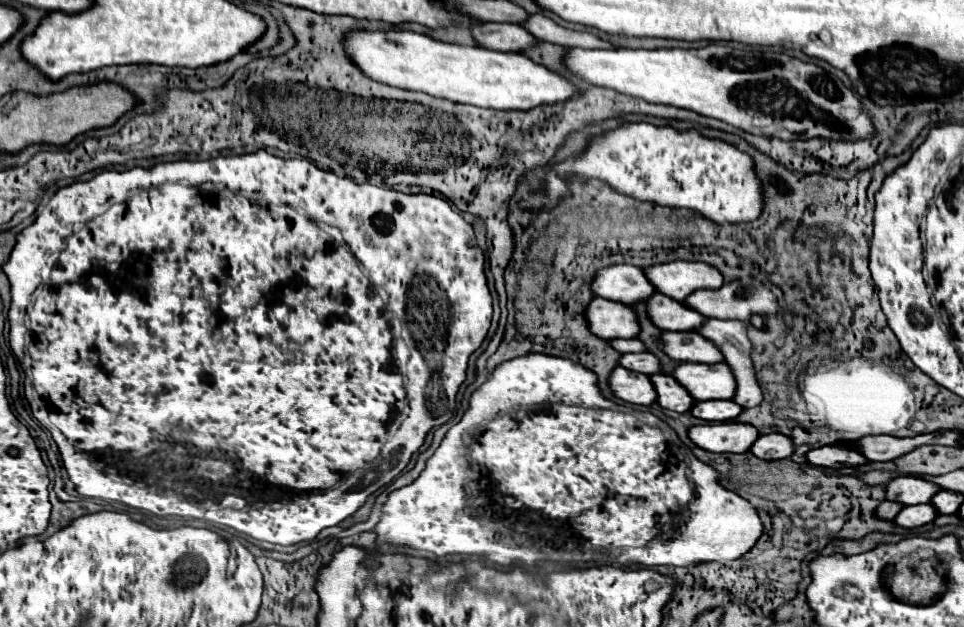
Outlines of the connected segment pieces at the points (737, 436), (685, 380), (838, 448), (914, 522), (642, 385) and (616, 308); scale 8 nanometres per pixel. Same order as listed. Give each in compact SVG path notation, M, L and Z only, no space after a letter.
M723 422L693 426L689 438L709 452L745 452L759 438L759 432L751 424Z
M725 362L677 366L673 376L695 400L731 400L735 396L735 376Z
M843 442L837 444L827 444L817 450L809 450L807 460L813 466L825 466L825 468L845 468L845 466L861 466L867 464L869 460L863 460L859 452L851 452L843 448Z
M917 504L917 506L907 506L899 512L899 516L895 518L895 522L903 528L917 528L917 526L923 526L931 520L935 520L937 512L935 512L935 506L931 504Z
M617 366L609 378L609 384L615 396L625 402L643 404L643 406L655 402L655 386L651 384L651 378L645 374L637 374L631 372L629 368Z
M595 298L587 306L589 330L605 340L613 338L635 338L641 332L637 310L623 302L611 302L605 298Z

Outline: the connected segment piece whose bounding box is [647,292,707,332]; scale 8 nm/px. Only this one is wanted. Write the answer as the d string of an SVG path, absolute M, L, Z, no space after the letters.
M661 292L653 294L649 300L649 316L661 330L697 330L701 328L707 318L699 316L699 312L691 312L691 308L683 308L683 302L671 300Z

